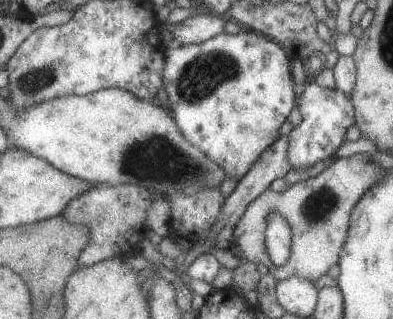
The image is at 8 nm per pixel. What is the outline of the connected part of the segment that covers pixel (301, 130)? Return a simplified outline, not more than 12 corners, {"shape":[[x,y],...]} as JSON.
{"shape":[[313,80],[288,137],[297,171],[333,157],[356,124],[342,90]]}

